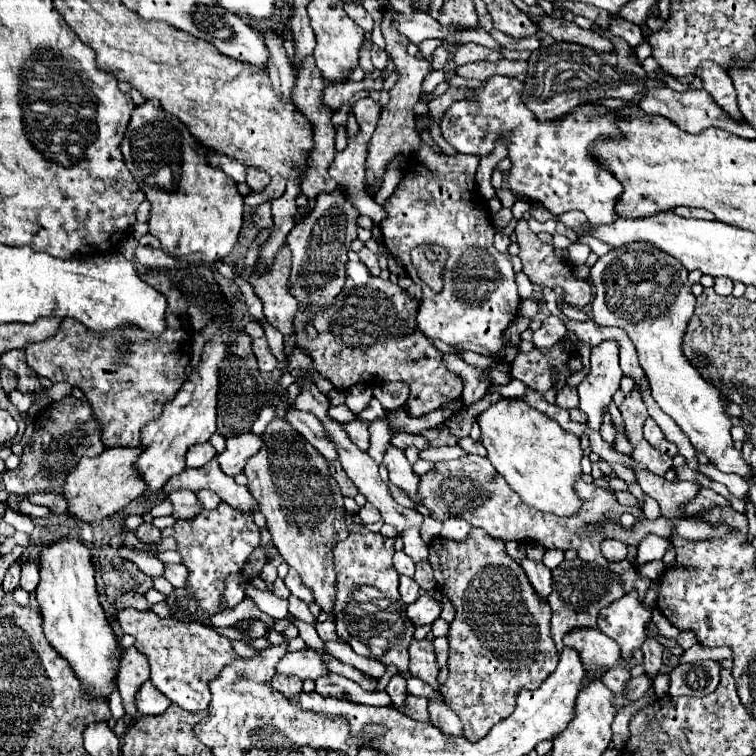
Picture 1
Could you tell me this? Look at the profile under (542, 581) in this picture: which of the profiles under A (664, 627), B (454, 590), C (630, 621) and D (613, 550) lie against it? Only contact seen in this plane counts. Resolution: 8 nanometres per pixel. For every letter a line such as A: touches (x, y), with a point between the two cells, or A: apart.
A: apart
B: touches (531, 583)
C: apart
D: apart

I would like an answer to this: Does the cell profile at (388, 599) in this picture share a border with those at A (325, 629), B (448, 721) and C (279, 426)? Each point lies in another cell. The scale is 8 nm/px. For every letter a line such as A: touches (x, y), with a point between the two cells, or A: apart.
A: touches (336, 630)
B: apart
C: touches (332, 563)

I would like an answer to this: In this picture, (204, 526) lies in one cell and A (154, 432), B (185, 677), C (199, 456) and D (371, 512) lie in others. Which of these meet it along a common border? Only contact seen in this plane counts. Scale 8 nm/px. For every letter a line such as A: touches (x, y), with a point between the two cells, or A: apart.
A: apart
B: touches (191, 622)
C: apart
D: apart

